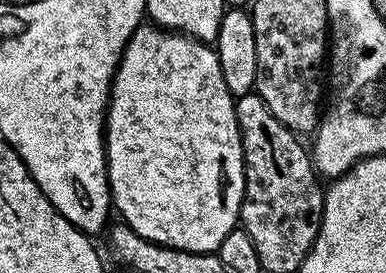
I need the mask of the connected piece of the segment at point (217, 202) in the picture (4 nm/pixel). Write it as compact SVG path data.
M142 25L124 46L116 75L112 78L112 94L108 96L108 114L104 120L104 152L108 154L108 184L112 190L112 205L119 218L127 223L134 233L150 243L161 243L179 251L219 252L222 237L237 226L240 218L240 202L244 199L244 154L240 140L240 126L236 120L236 99L226 89L222 77L222 65L218 65L215 46L194 39L178 31L164 30L155 25Z

